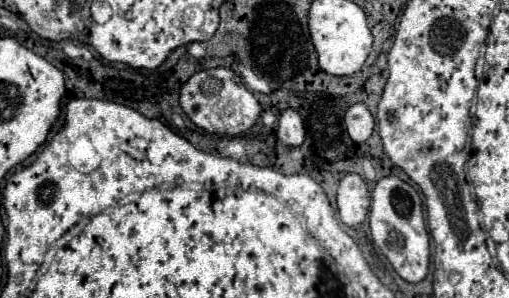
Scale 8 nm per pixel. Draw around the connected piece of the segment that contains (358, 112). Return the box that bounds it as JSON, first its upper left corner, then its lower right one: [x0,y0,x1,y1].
[345,104,373,142]

